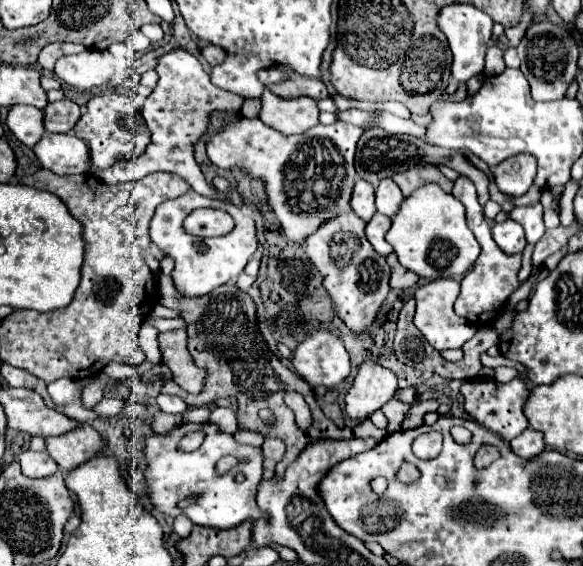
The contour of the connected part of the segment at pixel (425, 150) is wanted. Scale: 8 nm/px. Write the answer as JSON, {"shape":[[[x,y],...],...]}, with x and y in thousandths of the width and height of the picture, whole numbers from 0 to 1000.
{"shape":[[[652,224],[621,235],[614,260],[611,260],[611,306],[621,316],[628,316],[631,323],[638,323],[642,330],[655,316],[662,316],[662,313],[669,313],[683,302],[696,302],[710,292],[765,292],[765,295],[786,302],[789,309],[799,309],[799,313],[810,316],[810,323],[820,334],[820,352],[823,352],[827,362],[834,362],[837,352],[840,352],[837,348],[837,313],[827,302],[820,302],[813,292],[806,292],[803,281],[792,274],[792,267],[758,263],[758,260],[731,253],[727,246],[714,246],[714,242],[703,242],[703,239],[672,239],[659,228],[652,228]]]}

